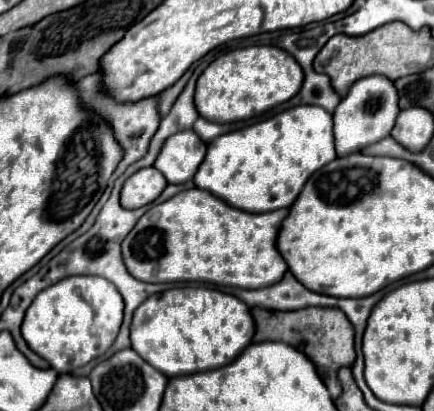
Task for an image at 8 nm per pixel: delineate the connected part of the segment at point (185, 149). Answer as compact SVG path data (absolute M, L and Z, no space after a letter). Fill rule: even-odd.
M178 131L170 135L154 161L154 167L166 177L168 183L186 183L204 161L206 143L192 131Z

